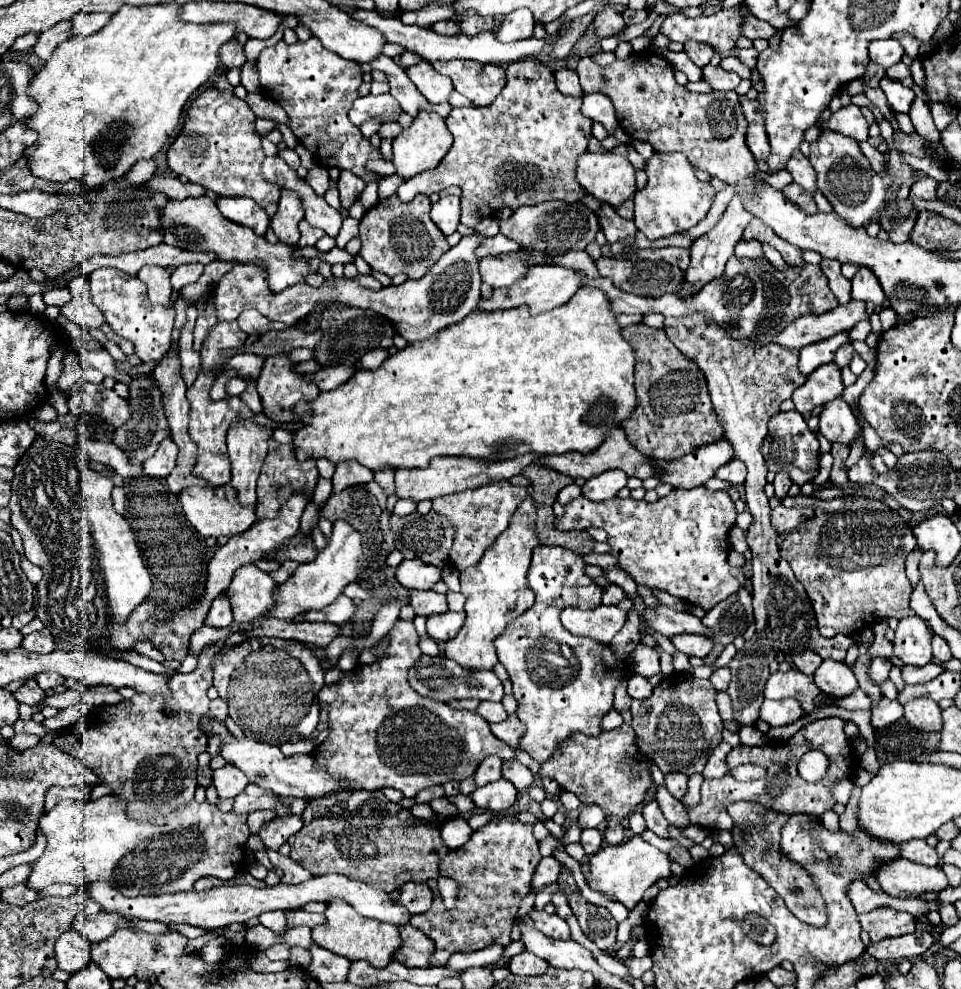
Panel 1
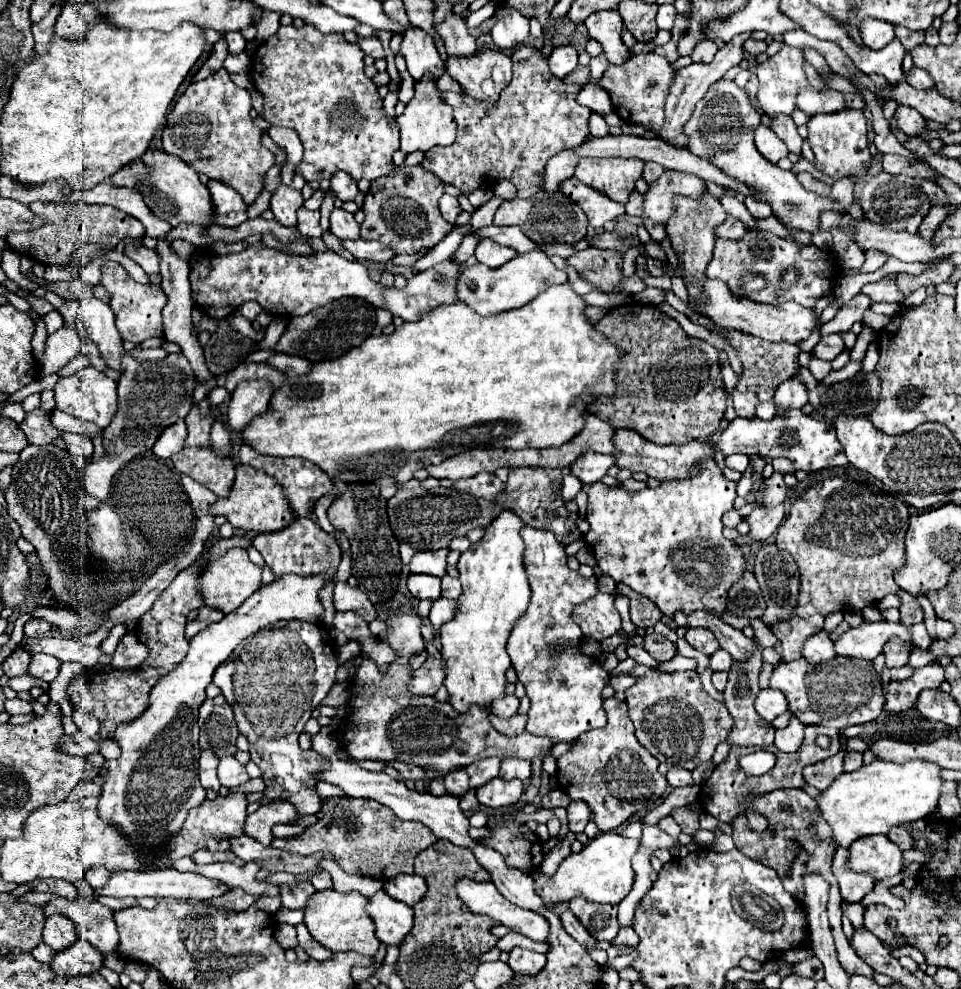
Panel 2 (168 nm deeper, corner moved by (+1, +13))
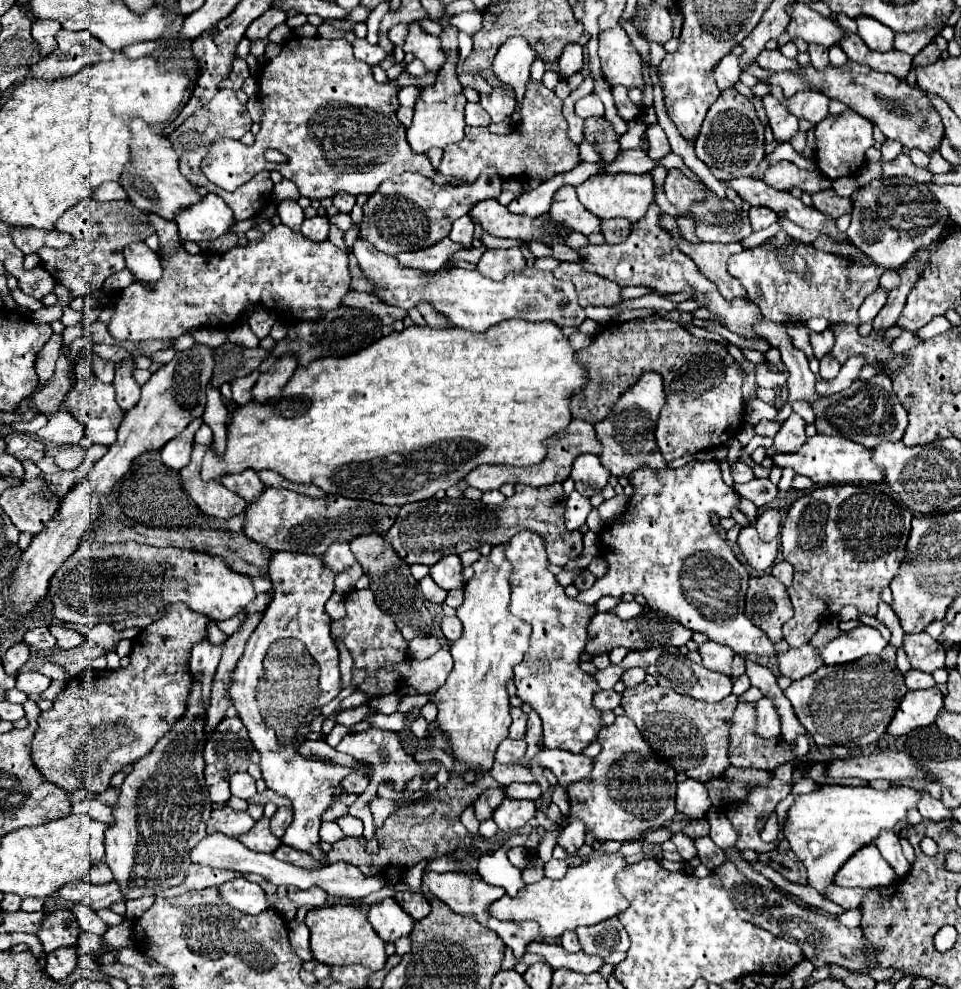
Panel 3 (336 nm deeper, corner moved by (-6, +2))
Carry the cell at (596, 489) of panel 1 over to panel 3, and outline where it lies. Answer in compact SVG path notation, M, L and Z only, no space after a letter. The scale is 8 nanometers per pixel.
M579 455L579 459L575 459L573 471L571 471L575 489L585 497L599 493L607 485L609 475L611 473L599 463L597 455Z

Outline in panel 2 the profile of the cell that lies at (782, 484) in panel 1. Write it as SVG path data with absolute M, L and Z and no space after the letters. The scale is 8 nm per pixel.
M774 472L768 480L766 480L766 496L764 496L764 506L772 506L772 504L780 504L784 502L788 496L788 488L784 484L784 474L782 472Z

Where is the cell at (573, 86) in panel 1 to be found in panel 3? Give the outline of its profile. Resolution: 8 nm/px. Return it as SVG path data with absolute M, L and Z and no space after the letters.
M569 43L563 49L563 55L559 57L559 75L563 79L575 75L583 65L583 47L577 43Z

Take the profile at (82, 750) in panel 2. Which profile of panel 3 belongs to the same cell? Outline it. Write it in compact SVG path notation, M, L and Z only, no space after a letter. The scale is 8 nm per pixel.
M173 603L163 619L133 639L127 667L117 671L87 669L73 677L55 697L53 707L39 715L31 759L41 775L67 793L75 789L101 793L123 765L145 757L185 713L191 691L187 659L191 647L207 637L209 623L187 605Z

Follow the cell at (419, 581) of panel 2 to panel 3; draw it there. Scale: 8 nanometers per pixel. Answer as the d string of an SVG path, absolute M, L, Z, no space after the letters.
M429 575L427 577L423 577L421 581L419 581L419 585L421 585L421 591L423 591L423 595L429 599L429 601L433 601L433 603L443 603L445 601L445 597L447 597L447 591L445 589L441 589Z

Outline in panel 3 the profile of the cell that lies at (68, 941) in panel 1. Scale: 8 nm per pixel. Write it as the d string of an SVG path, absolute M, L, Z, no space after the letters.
M53 911L45 915L35 935L41 941L43 951L51 953L59 947L75 947L79 931L79 921L71 911Z

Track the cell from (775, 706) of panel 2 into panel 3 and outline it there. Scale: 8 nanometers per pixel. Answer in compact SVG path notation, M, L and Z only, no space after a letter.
M761 697L755 703L755 715L757 715L755 733L759 737L763 737L763 739L779 737L779 715L777 715L773 703L769 703L767 697Z

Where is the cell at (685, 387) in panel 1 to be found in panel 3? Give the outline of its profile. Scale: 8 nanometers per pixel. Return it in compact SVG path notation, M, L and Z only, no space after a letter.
M659 315L613 323L593 335L589 347L579 351L579 363L587 371L583 391L571 397L571 415L587 423L601 421L623 391L627 391L645 371L659 371L665 379L667 403L657 421L655 439L665 461L693 455L705 449L721 447L737 437L745 419L745 401L741 385L745 373L719 341L697 339L679 323Z

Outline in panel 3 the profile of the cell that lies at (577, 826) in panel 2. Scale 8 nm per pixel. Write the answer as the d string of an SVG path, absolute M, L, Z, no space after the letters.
M575 819L563 829L557 845L561 845L567 851L567 855L575 855L575 851L583 845L583 839L585 839L585 827L583 823L579 823L579 819Z

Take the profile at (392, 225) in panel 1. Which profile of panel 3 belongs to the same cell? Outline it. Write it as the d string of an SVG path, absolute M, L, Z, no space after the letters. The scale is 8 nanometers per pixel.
M493 165L485 167L479 179L469 187L437 185L431 179L423 179L423 175L403 173L387 179L363 205L363 221L359 225L359 237L367 239L387 255L397 255L401 251L419 251L447 237L453 221L467 215L477 201L497 199L499 193L501 193L501 175Z

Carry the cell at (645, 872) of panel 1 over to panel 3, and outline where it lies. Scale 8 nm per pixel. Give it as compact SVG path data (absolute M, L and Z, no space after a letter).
M619 853L595 855L589 861L583 861L579 867L567 869L565 877L559 881L543 877L537 883L525 885L515 897L503 895L487 907L487 913L503 921L539 923L539 935L535 937L535 941L557 939L567 929L573 931L579 925L595 925L599 921L615 917L619 911L625 911L629 907L629 901L619 893L619 889L615 889L615 873L621 871L623 865L627 863Z

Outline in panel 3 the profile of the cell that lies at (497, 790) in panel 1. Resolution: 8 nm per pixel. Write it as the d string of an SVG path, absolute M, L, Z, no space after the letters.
M505 797L503 803L499 805L499 809L493 815L493 821L497 823L499 831L509 835L519 831L521 827L527 825L527 821L535 815L537 807L531 801L517 801L517 799L509 799Z

